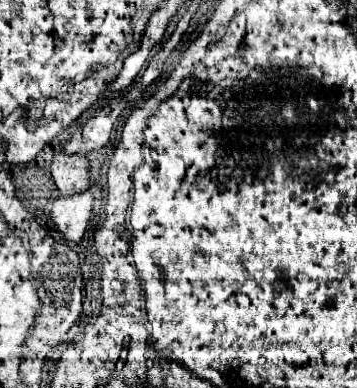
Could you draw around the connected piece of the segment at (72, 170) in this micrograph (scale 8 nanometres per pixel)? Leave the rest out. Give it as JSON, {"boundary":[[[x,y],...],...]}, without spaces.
{"boundary":[[[57,154],[51,164],[51,174],[63,196],[89,188],[89,160],[81,154]]]}

